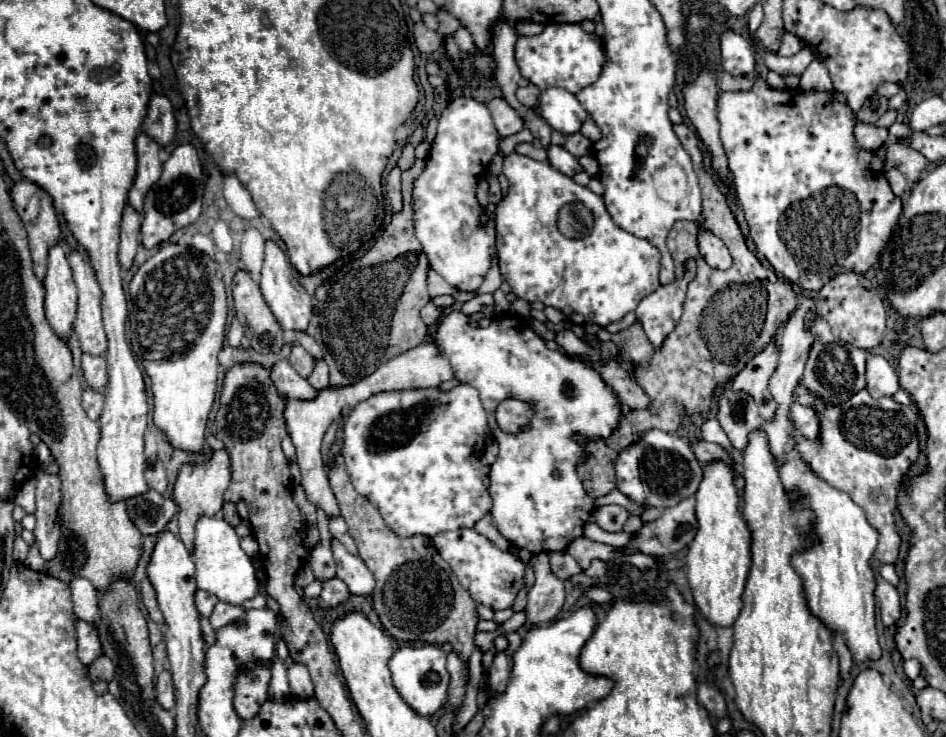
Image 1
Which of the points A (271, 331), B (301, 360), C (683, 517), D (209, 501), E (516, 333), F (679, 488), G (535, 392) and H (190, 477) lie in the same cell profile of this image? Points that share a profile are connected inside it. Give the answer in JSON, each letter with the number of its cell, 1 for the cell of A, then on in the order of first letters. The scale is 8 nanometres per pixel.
{"A":1,"B":2,"C":3,"D":4,"E":5,"F":6,"G":5,"H":4}

